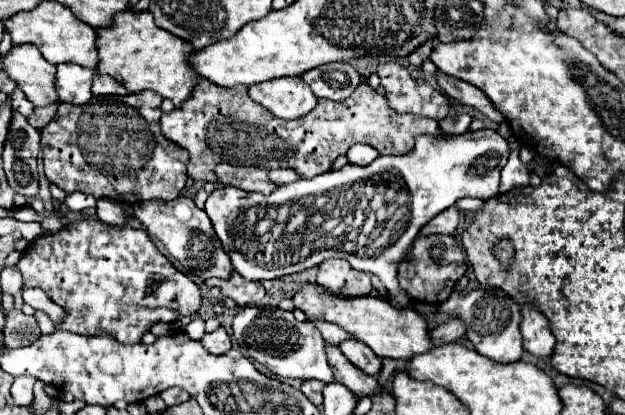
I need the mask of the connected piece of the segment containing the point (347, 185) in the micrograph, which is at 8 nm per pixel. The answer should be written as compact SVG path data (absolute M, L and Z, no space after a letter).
M487 128L475 132L469 130L461 136L417 136L413 150L407 154L379 156L367 166L347 164L341 170L331 170L311 180L299 178L297 182L275 188L269 196L255 192L249 194L231 186L215 188L205 202L205 212L213 224L217 238L229 254L235 272L249 280L273 280L285 274L319 266L327 258L345 258L351 268L379 276L387 288L387 298L395 308L411 308L415 300L409 298L397 280L397 266L405 256L405 250L409 250L419 230L433 216L447 210L457 200L465 196L481 200L497 196L501 166L505 166L509 160L509 150L509 142L495 130Z

